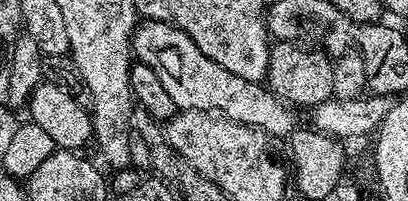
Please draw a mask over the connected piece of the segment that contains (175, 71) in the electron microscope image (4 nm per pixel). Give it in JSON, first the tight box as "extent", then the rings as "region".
{"extent":[132,20,296,138],"region":[[[146,20],[139,23],[132,35],[132,52],[137,63],[148,66],[157,74],[160,83],[164,85],[164,90],[168,90],[169,96],[172,97],[175,109],[192,112],[216,112],[219,116],[226,116],[241,124],[259,128],[260,131],[269,134],[271,138],[289,137],[296,128],[296,123],[294,123],[295,109],[291,105],[274,95],[269,87],[256,82],[248,82],[244,78],[236,78],[236,74],[232,74],[232,70],[224,70],[224,66],[212,62],[212,58],[208,58],[208,54],[204,54],[204,50],[200,50],[200,46],[196,46],[196,42],[192,42],[192,38],[188,38],[188,34],[180,31],[173,22]]]}

